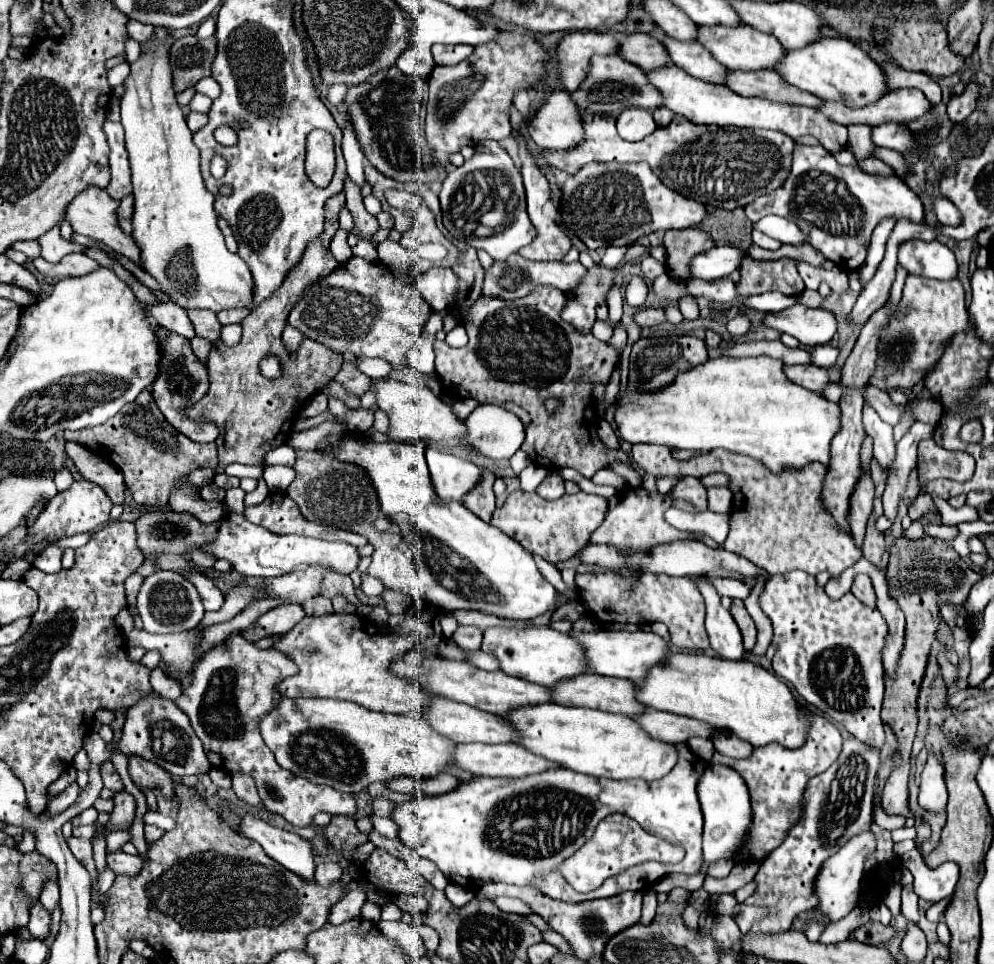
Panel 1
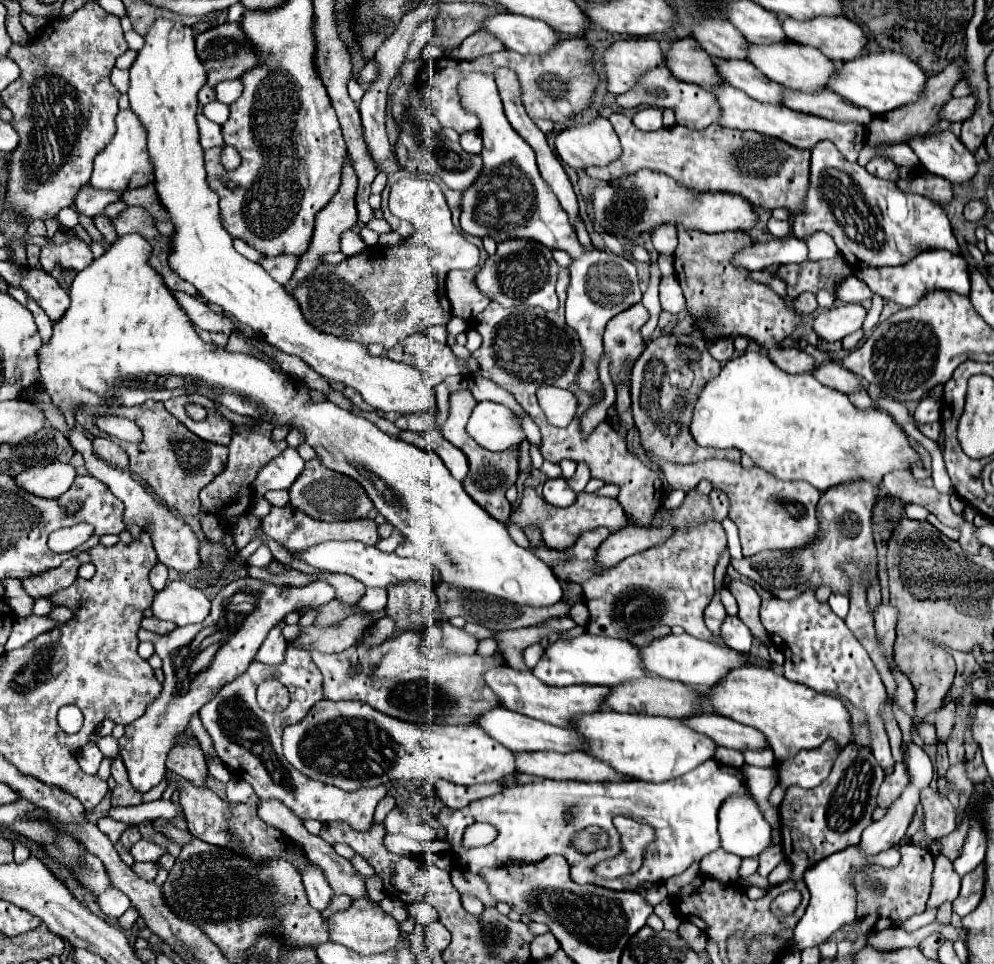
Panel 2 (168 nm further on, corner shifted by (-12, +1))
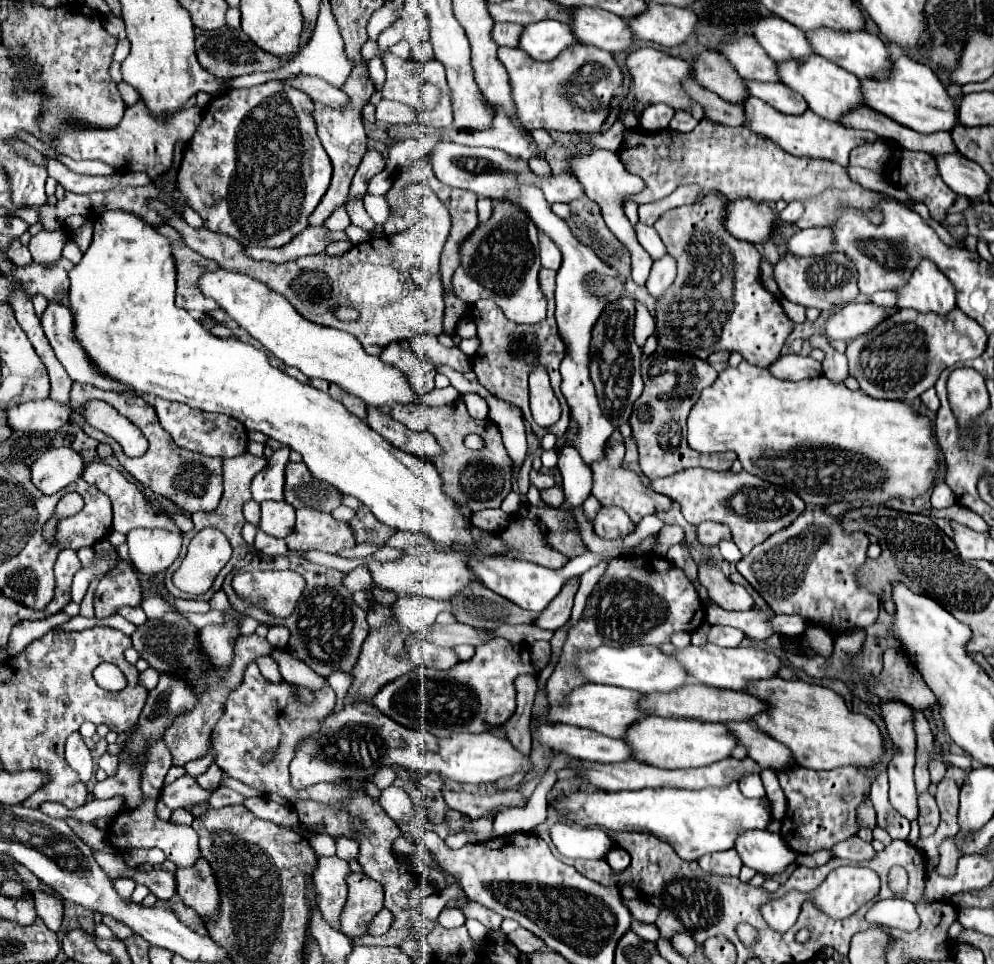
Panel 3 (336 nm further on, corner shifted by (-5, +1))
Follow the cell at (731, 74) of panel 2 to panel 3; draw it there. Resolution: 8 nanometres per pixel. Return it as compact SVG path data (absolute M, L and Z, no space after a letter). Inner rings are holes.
M749 80L745 84L747 84L747 90L751 96L761 98L763 102L767 102L769 106L773 106L775 110L779 110L783 114L797 116L809 108L807 102L797 92L787 88L785 84L767 84L767 82L755 82L755 80Z

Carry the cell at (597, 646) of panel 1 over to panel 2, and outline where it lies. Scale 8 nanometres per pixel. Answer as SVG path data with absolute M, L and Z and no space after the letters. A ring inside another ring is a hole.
M684 632L680 636L668 634L668 636L652 640L648 646L642 646L640 648L640 664L652 676L678 680L690 688L708 690L726 674L726 670L744 666L746 660L736 650L730 650L730 648L724 648L724 646L718 646L718 644L712 644L706 640L698 640Z

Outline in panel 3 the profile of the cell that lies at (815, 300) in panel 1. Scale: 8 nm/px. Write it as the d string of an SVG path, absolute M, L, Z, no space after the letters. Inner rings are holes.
M781 298L781 306L783 306L783 312L787 314L787 318L789 318L793 324L805 322L805 308L803 308L803 306L793 304L793 302L787 302L785 298Z

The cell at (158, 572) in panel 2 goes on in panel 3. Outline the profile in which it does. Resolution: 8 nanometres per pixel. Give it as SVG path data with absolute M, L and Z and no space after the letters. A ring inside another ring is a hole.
M134 529L127 534L129 556L145 576L165 572L181 551L182 536L166 529Z

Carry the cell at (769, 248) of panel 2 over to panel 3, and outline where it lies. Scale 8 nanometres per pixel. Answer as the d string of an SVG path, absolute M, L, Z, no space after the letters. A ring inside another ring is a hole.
M809 228L795 232L789 242L787 250L797 256L823 256L831 254L835 246L835 236L831 228Z

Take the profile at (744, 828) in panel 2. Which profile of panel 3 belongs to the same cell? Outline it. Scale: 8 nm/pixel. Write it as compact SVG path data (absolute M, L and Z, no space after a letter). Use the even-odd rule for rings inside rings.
M745 830L739 834L735 848L745 866L767 876L783 874L797 858L797 852L793 852L777 832Z

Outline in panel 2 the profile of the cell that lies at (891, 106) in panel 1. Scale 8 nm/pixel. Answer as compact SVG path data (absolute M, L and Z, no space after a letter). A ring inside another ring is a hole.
M964 96L964 98L950 98L938 112L940 120L948 122L964 122L974 110L974 98Z

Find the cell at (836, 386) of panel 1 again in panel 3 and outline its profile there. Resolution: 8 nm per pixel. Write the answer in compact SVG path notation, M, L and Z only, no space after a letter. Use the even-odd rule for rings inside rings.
M801 354L779 356L771 366L767 366L767 370L771 372L771 376L781 378L781 380L803 380L803 378L823 374L821 362L809 356L801 356Z

